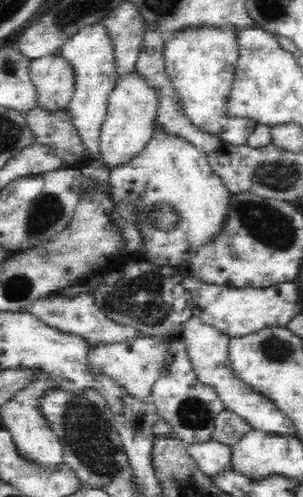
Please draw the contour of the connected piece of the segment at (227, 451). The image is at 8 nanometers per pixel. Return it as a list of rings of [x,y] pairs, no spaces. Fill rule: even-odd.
[[[206,442],[189,448],[191,456],[202,474],[214,479],[231,466],[231,448],[218,442]]]

